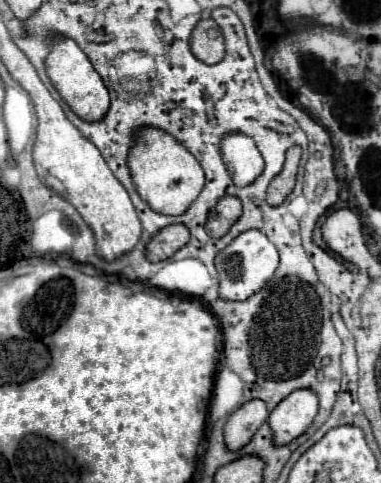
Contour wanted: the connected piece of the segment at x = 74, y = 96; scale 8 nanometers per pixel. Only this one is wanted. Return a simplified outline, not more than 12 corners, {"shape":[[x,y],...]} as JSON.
{"shape":[[57,38],[47,76],[79,118],[99,122],[109,90],[73,40]]}

